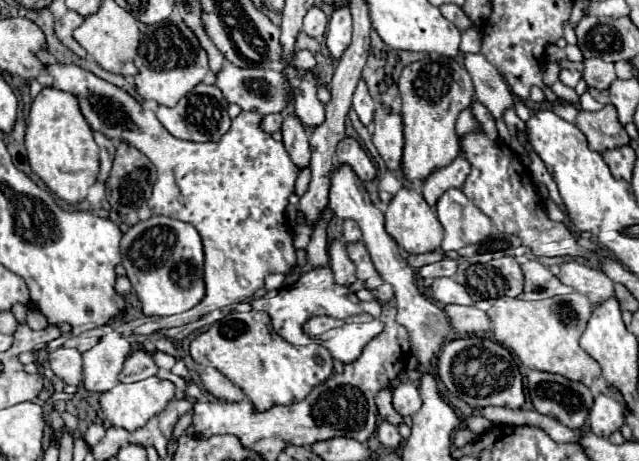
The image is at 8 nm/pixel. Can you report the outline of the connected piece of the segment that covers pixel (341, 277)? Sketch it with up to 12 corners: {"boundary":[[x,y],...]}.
{"boundary":[[341,242],[329,244],[335,282],[351,286],[355,266]]}

